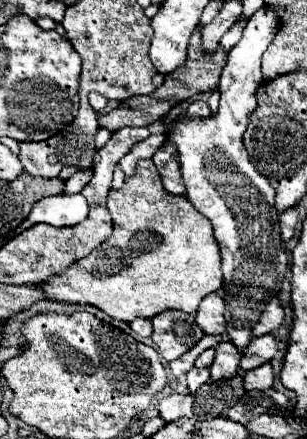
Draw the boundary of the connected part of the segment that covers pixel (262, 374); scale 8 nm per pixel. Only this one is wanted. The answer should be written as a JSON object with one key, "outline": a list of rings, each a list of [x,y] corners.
{"outline":[[[263,364],[255,370],[249,370],[243,376],[243,388],[245,390],[265,390],[271,386],[273,386],[273,370],[269,364]]]}

